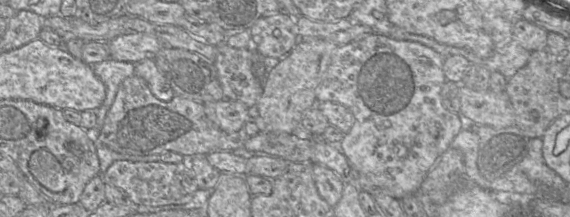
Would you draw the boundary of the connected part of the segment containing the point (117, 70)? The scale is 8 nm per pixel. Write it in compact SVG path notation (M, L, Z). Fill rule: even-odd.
M107 59L92 66L94 74L104 83L106 97L96 110L96 132L102 127L105 117L113 104L119 85L128 77L134 75L135 64L132 62Z

